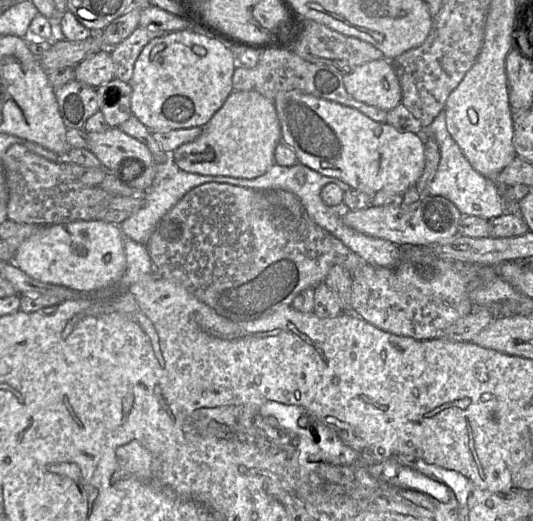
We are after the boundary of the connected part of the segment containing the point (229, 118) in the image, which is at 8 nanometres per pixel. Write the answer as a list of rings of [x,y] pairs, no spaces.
[[[233,91],[202,127],[201,134],[194,141],[179,146],[170,157],[172,165],[184,172],[253,179],[263,175],[275,163],[274,151],[280,141],[281,127],[273,101],[257,91]]]

